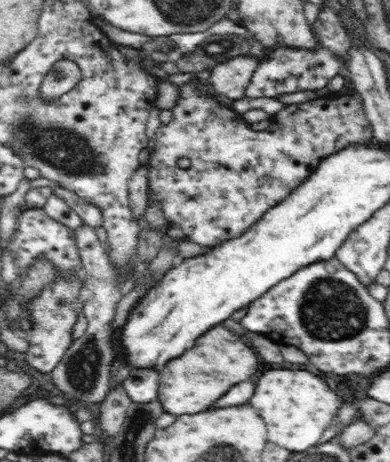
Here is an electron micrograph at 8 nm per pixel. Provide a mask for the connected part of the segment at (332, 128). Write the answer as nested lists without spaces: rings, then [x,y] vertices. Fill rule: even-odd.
[[[193,78],[191,81],[179,85],[178,104],[171,110],[173,120],[168,125],[161,125],[154,135],[153,139],[156,143],[154,149],[149,154],[149,161],[146,163],[148,169],[148,195],[151,200],[155,200],[161,204],[162,212],[170,224],[180,226],[184,233],[185,239],[204,246],[219,246],[222,242],[238,238],[245,233],[248,228],[254,226],[256,222],[263,218],[263,215],[282,202],[287,196],[294,191],[300,184],[303,184],[317,168],[319,162],[332,153],[336,153],[340,149],[352,144],[368,144],[374,139],[372,127],[366,117],[364,106],[359,97],[355,94],[348,95],[331,95],[319,99],[309,100],[304,104],[285,105],[284,108],[270,119],[270,125],[262,132],[254,132],[250,126],[246,126],[245,120],[241,118],[230,118],[228,112],[230,108],[225,108],[216,99],[212,99],[212,95],[208,93],[208,86],[202,85],[198,79]],[[184,159],[188,162],[187,168],[181,168],[178,162]]]

